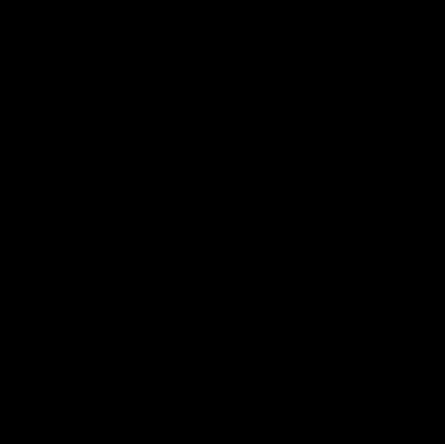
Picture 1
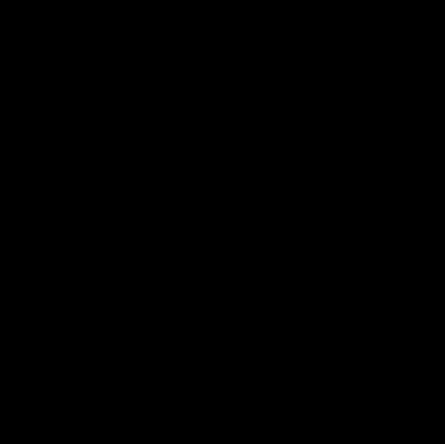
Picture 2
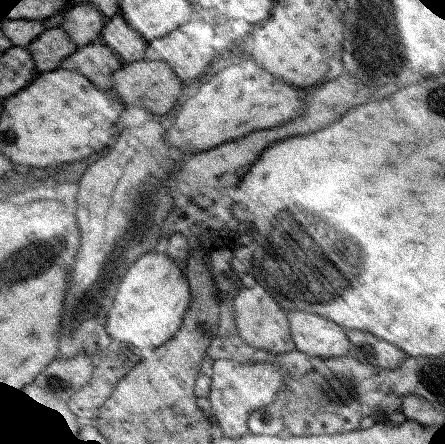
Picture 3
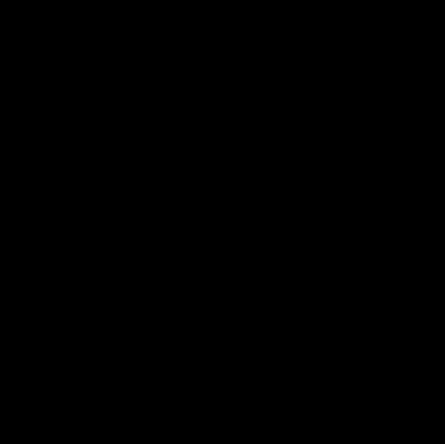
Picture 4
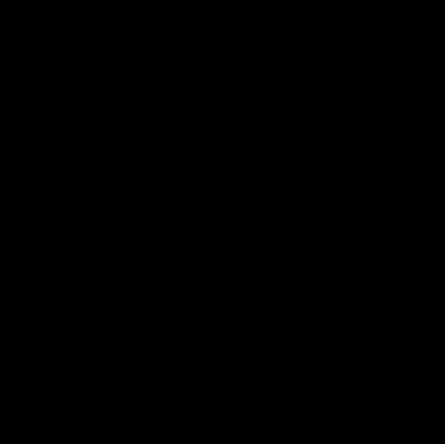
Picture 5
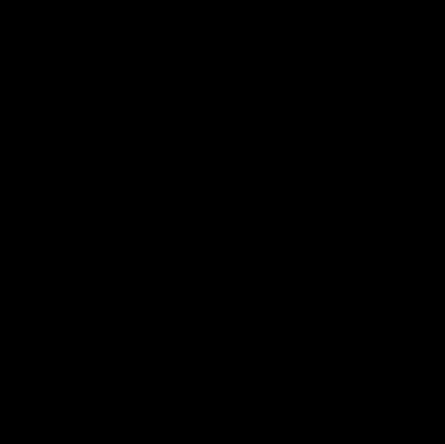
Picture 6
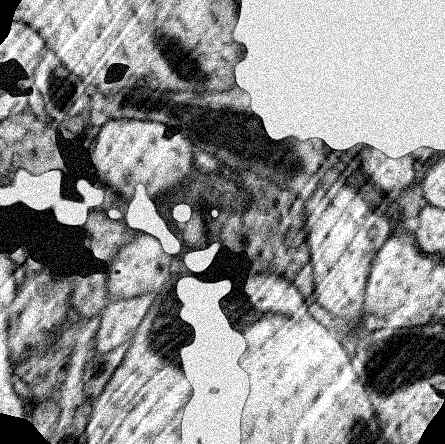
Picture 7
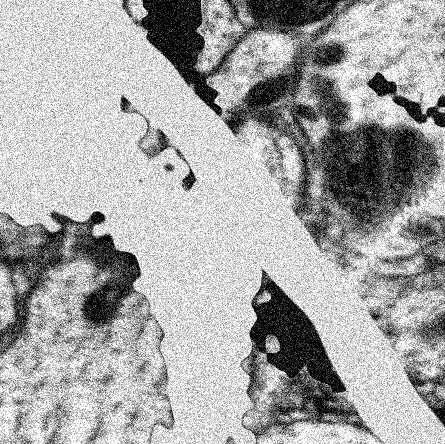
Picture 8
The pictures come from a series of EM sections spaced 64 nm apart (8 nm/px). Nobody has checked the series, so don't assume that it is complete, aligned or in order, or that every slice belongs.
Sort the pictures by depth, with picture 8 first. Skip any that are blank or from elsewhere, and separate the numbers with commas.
8, 7, 3

